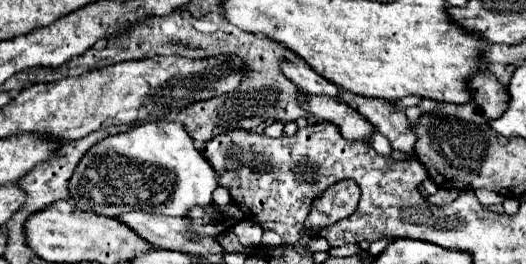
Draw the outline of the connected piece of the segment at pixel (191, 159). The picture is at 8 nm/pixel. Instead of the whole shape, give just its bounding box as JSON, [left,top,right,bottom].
[70,121,216,217]

